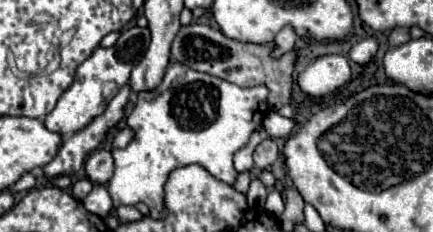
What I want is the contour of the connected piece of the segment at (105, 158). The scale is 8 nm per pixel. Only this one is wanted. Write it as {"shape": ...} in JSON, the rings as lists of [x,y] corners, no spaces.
{"shape":[[[94,150],[84,162],[84,170],[92,182],[106,184],[114,174],[112,154],[108,150]]]}

